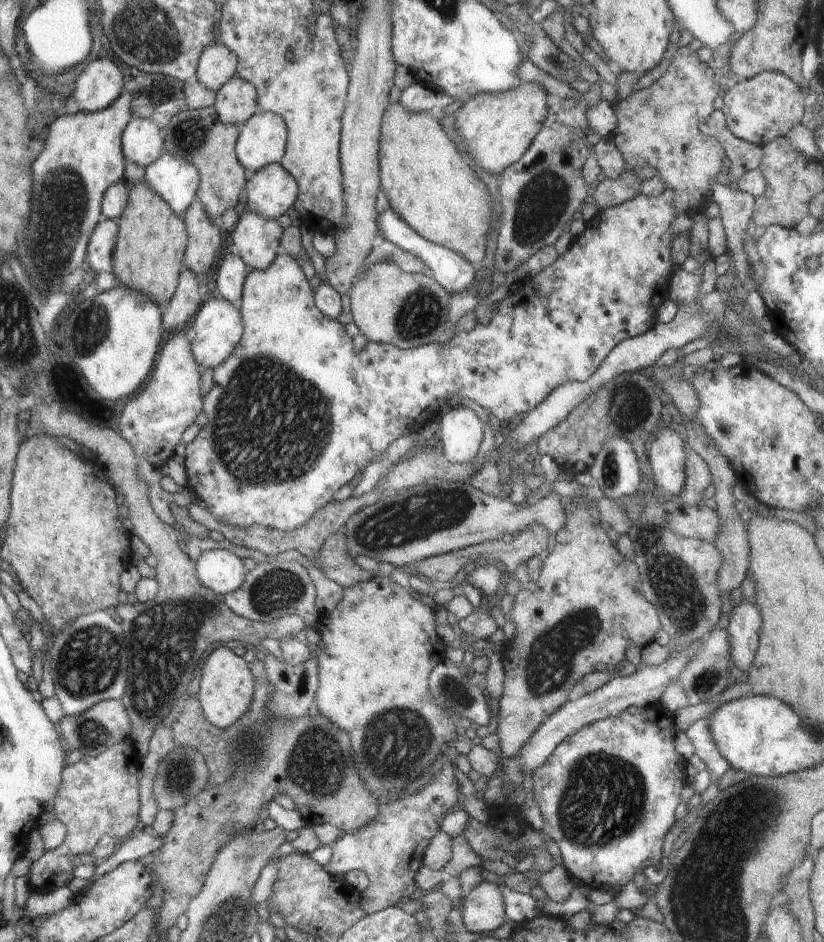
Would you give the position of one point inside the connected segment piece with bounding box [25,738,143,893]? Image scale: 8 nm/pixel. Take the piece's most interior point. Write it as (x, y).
(98, 797)

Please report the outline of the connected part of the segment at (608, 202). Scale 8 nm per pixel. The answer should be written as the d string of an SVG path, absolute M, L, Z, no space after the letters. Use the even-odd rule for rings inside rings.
M627 169L618 178L604 178L591 191L590 200L598 205L599 211L618 206L635 198L639 192L639 180Z

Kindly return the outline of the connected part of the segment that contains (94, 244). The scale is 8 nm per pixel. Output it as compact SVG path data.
M103 218L91 235L86 258L88 266L97 273L113 272L113 250L117 243L117 232L116 220Z

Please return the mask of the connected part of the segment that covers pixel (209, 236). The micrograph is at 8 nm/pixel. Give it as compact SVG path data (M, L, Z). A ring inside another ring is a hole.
M194 199L182 217L188 233L184 267L195 275L204 274L220 248L220 229L198 199Z

